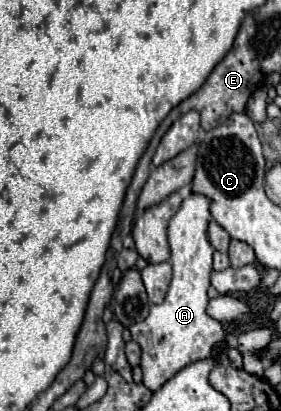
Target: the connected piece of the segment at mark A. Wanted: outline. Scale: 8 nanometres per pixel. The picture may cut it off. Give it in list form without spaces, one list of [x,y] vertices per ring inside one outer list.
[[[190,194],[182,202],[180,210],[172,216],[170,226],[168,226],[168,244],[170,244],[170,252],[172,252],[170,264],[174,268],[174,276],[172,276],[168,294],[166,294],[166,298],[164,298],[162,304],[150,306],[150,314],[148,314],[146,320],[136,322],[134,326],[130,326],[132,338],[142,348],[142,362],[140,362],[140,366],[142,366],[142,372],[144,372],[144,386],[150,388],[152,392],[156,392],[164,382],[168,382],[184,366],[188,366],[192,362],[198,362],[198,360],[210,358],[212,350],[226,342],[224,326],[220,322],[212,320],[206,314],[206,306],[208,306],[208,294],[206,294],[206,290],[210,288],[212,254],[214,254],[214,248],[212,248],[212,244],[208,242],[208,236],[206,236],[206,228],[208,228],[208,222],[210,222],[208,208],[210,208],[210,202],[208,202],[206,196],[202,196],[202,194]]]

